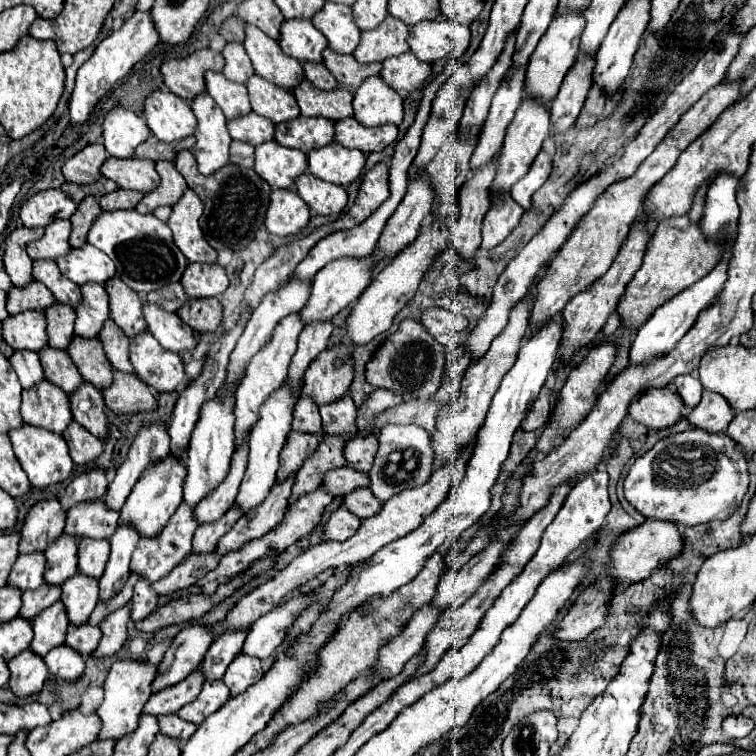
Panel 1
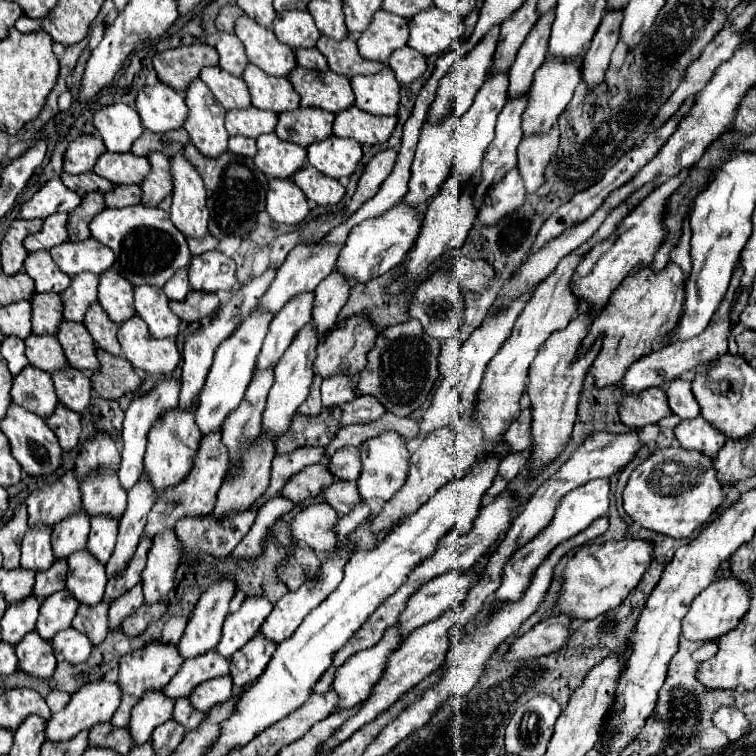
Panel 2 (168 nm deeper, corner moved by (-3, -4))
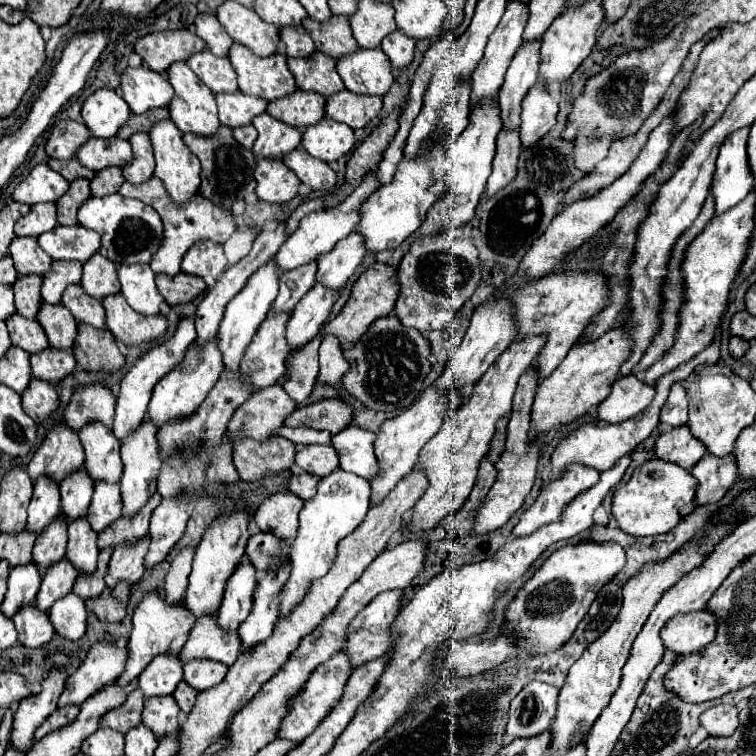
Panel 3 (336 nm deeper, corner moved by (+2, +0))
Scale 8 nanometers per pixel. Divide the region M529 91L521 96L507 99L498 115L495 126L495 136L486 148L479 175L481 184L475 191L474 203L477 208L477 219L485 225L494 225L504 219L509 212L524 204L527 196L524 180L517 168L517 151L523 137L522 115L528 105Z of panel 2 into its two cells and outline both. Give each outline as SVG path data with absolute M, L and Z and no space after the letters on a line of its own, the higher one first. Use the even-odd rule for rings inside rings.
M529 91L507 99L498 115L495 136L486 148L479 175L481 184L475 191L474 203L480 209L485 189L500 180L505 172L517 167L517 151L523 137L522 115L528 105Z
M509 169L500 180L485 189L480 209L477 209L477 219L482 224L494 225L513 209L524 204L526 196L524 180L519 169Z

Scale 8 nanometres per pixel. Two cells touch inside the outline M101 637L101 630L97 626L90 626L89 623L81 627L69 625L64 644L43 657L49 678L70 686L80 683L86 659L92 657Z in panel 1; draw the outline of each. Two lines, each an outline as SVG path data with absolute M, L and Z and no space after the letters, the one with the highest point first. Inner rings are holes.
M89 623L81 627L69 625L64 643L74 652L81 654L83 659L89 659L99 645L101 637L101 630L97 626L90 626Z
M65 643L53 648L43 657L48 675L50 679L55 681L68 683L68 685L76 685L82 681L82 676L86 668L86 659L81 654L74 652L70 646Z

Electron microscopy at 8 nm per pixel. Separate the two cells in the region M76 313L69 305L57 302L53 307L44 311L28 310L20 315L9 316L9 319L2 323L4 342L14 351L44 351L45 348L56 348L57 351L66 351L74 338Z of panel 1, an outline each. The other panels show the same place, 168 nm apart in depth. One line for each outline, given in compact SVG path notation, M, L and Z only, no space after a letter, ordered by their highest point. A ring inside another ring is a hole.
M57 302L53 307L44 310L48 326L48 337L51 348L66 351L74 338L76 313L69 305Z
M28 310L2 323L4 342L14 351L44 351L50 347L44 311Z

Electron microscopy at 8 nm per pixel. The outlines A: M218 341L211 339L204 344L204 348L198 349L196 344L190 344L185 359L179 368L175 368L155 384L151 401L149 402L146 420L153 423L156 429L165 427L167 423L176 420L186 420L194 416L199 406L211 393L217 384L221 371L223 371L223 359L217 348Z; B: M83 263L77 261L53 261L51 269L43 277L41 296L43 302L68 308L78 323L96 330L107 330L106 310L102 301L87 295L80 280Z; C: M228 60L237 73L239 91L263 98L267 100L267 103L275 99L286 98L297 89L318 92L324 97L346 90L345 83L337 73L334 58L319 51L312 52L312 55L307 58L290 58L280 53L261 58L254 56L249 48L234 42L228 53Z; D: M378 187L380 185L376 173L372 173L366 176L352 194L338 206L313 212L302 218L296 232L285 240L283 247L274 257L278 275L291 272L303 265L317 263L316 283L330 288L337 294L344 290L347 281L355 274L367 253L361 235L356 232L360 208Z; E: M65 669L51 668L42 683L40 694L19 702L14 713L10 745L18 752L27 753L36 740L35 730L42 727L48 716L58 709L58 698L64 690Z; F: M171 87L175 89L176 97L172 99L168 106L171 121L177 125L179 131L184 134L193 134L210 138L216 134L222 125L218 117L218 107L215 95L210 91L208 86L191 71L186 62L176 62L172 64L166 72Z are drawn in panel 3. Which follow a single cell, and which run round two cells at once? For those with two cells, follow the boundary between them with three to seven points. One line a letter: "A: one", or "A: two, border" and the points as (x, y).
A: one
B: two, border (79, 285), (73, 283), (64, 290), (61, 299), (62, 304)
C: two, border (287, 57), (287, 67), (298, 88)
D: two, border (355, 231), (341, 239), (317, 262)
E: one
F: one

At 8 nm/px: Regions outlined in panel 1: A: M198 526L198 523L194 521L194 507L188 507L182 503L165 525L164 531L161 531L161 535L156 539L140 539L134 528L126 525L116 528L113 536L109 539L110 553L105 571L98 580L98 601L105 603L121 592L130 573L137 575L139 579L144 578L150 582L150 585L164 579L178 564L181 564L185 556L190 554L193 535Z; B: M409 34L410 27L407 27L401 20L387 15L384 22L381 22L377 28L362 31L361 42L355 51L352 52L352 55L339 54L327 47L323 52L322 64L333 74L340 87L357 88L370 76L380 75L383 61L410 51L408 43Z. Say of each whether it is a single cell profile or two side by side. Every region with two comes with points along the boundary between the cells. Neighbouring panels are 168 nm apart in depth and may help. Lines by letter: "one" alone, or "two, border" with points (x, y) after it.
A: two, border (140, 539), (132, 551), (129, 563), (130, 572)
B: two, border (352, 54), (359, 63), (381, 63)

